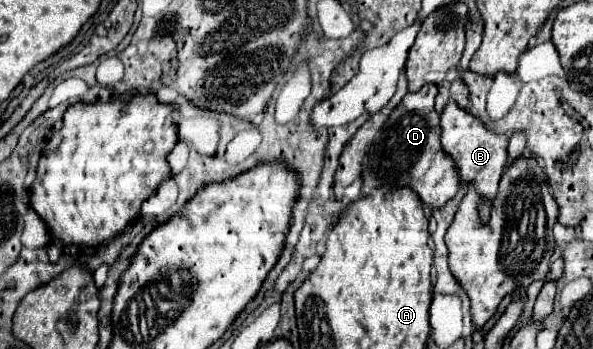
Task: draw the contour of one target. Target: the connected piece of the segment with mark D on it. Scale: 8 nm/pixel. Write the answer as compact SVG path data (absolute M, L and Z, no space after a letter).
M425 85L417 93L407 93L385 123L381 137L369 153L363 169L361 195L369 195L377 187L411 187L429 207L443 207L459 189L461 179L455 163L443 155L439 147L439 113L435 111L435 97L439 87Z

